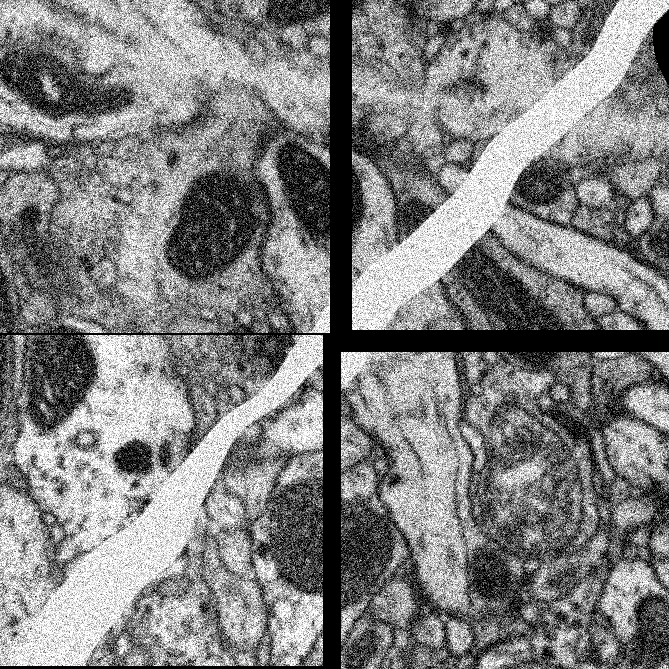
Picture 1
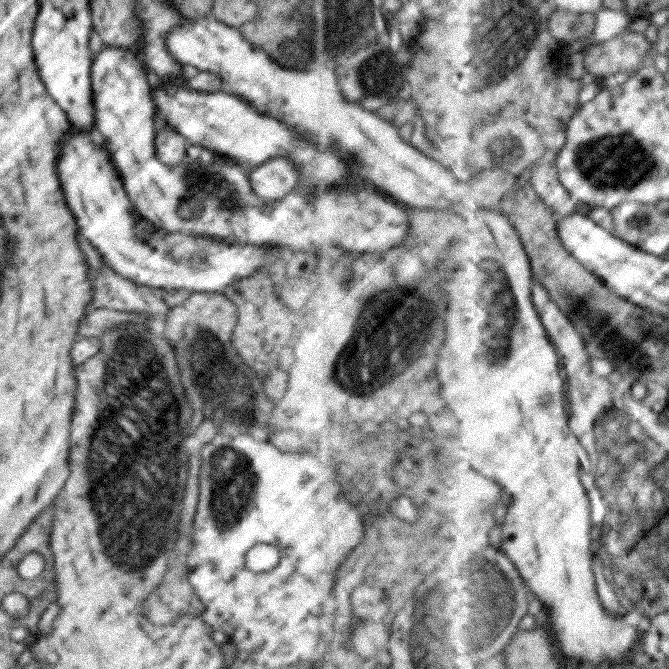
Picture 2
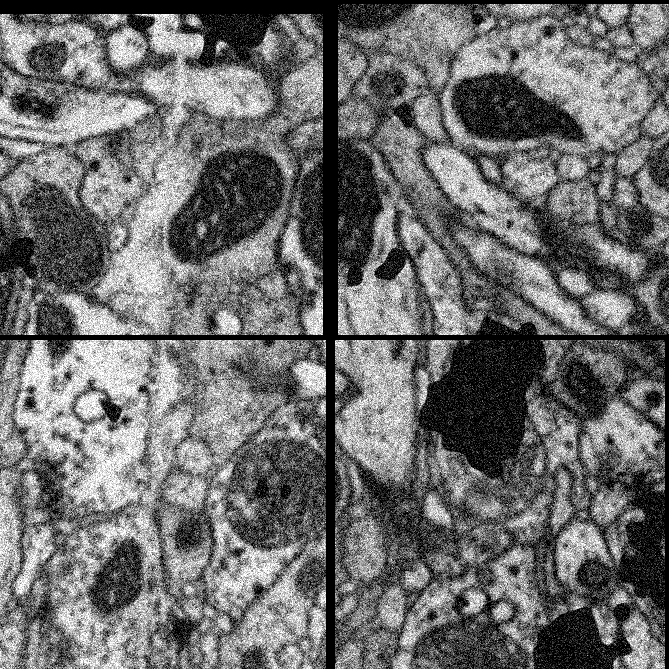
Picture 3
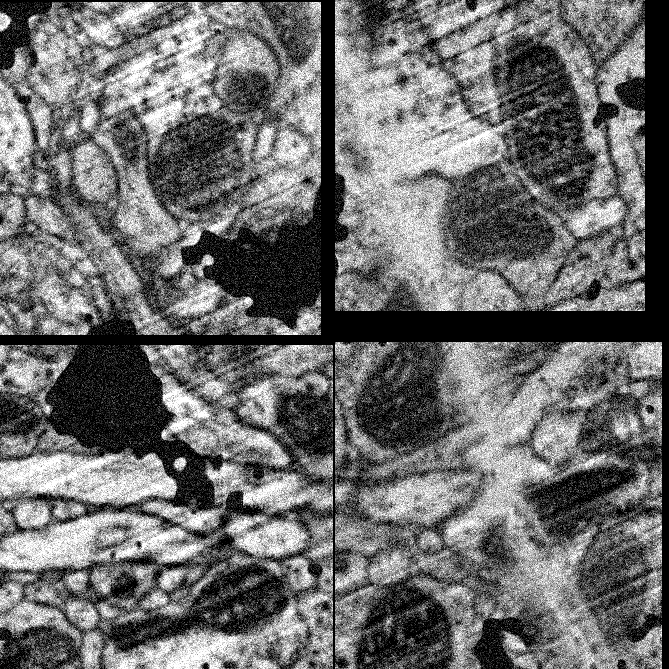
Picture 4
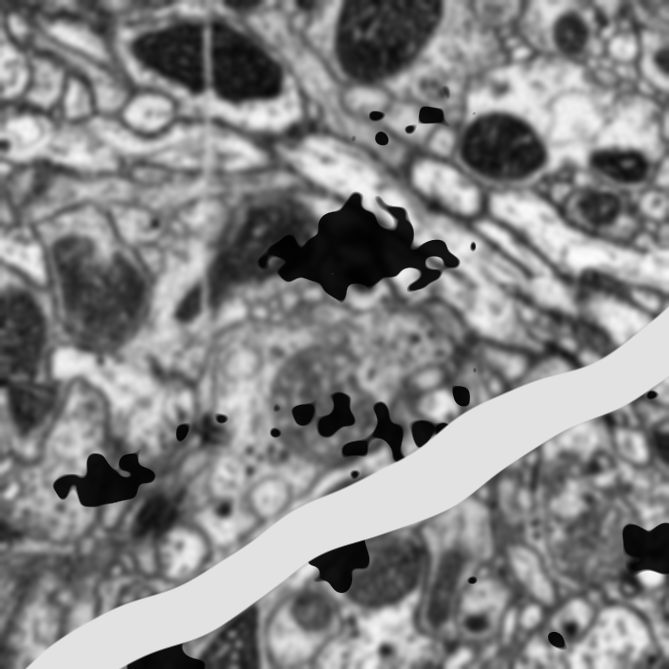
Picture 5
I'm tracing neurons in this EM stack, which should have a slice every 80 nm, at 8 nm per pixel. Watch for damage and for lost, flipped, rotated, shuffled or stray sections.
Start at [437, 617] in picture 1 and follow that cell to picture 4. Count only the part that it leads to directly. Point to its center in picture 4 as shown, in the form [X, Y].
[38, 114]

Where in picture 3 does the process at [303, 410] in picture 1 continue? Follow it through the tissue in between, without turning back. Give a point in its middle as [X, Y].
[313, 380]

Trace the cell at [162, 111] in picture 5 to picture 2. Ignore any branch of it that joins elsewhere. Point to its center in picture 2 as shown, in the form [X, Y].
[273, 180]

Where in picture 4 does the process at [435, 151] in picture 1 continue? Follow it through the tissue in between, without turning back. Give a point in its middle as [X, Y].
[299, 574]

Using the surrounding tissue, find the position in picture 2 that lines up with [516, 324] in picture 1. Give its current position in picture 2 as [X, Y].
[613, 356]

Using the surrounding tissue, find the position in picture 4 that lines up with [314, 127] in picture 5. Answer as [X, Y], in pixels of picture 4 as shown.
[421, 523]

